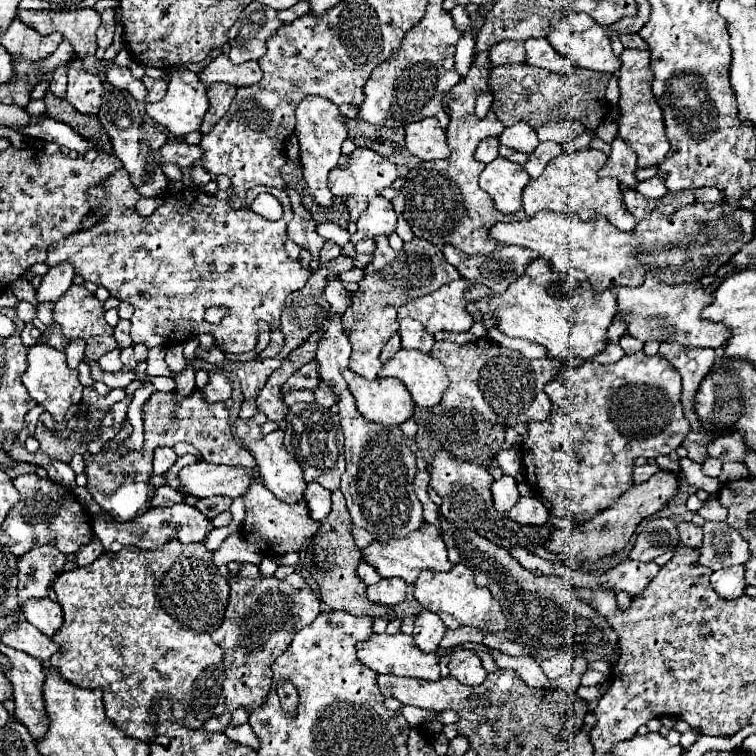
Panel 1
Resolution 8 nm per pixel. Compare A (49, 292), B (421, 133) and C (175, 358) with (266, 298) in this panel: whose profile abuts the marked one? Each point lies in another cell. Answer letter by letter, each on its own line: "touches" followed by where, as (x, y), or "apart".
A: touches (67, 261)
B: apart
C: touches (175, 342)

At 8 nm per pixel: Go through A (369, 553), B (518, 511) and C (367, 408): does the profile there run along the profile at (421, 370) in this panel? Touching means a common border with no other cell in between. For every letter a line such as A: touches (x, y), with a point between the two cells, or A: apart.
A: apart
B: apart
C: touches (403, 385)

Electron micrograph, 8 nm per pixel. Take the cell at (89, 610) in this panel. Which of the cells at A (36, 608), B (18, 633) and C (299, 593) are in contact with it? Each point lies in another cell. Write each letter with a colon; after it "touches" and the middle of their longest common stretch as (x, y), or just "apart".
A: touches (63, 617)
B: touches (55, 652)
C: touches (220, 647)

